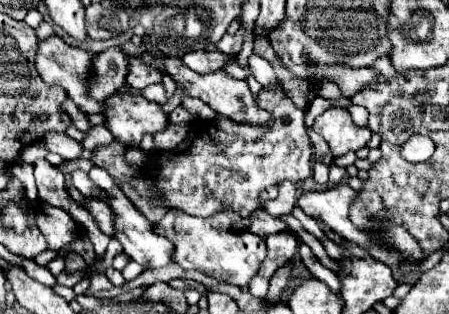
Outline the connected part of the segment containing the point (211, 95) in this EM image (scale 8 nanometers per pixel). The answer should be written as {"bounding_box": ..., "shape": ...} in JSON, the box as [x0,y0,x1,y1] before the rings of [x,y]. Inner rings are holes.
{"bounding_box":[159,59,271,125],"shape":[[[159,59],[159,69],[163,69],[177,85],[183,85],[191,97],[199,97],[201,101],[205,101],[215,113],[223,115],[223,117],[229,117],[237,123],[249,123],[249,125],[267,125],[271,121],[271,113],[265,111],[265,109],[259,109],[257,105],[257,97],[251,93],[251,89],[247,87],[247,81],[239,81],[239,79],[233,79],[231,75],[227,75],[225,71],[215,71],[215,73],[207,73],[207,75],[201,75],[201,73],[195,73],[191,71],[189,67],[185,67],[179,59],[165,59],[161,61]]]}

